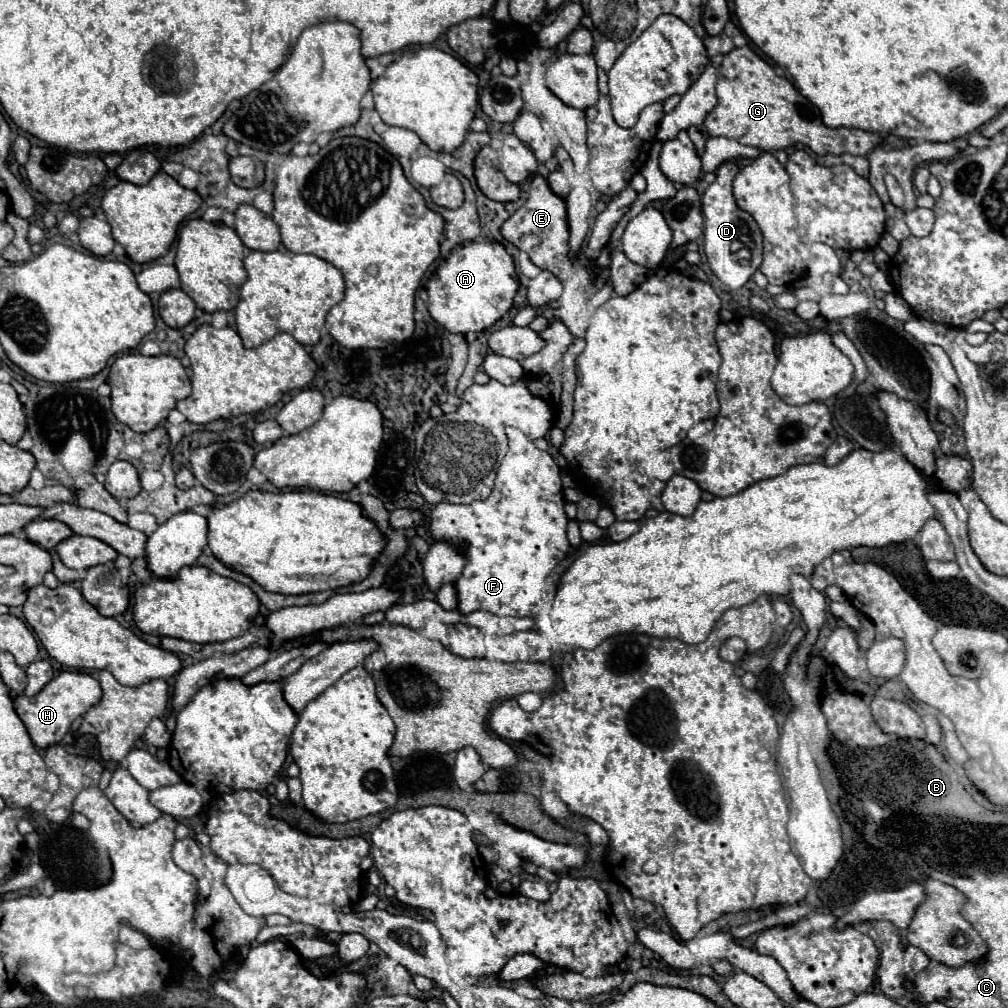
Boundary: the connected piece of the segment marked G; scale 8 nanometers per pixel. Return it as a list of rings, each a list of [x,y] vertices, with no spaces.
[[[735,47],[727,53],[727,73],[717,83],[717,105],[707,113],[701,133],[707,137],[731,137],[743,145],[753,145],[763,151],[787,149],[789,145],[807,145],[813,153],[853,153],[867,155],[881,137],[871,131],[851,129],[851,127],[827,127],[819,119],[815,105],[799,95],[789,79],[775,75],[773,67],[757,57],[749,47]]]

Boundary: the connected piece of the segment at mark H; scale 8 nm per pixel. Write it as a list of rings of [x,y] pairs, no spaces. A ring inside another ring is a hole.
[[[63,671],[57,677],[53,677],[43,691],[37,695],[19,695],[13,699],[13,707],[17,717],[25,723],[27,733],[33,741],[33,745],[43,751],[51,745],[57,745],[63,741],[67,731],[71,729],[71,723],[75,717],[83,715],[91,705],[95,705],[101,697],[101,689],[95,677],[89,673],[77,673],[77,671]]]

